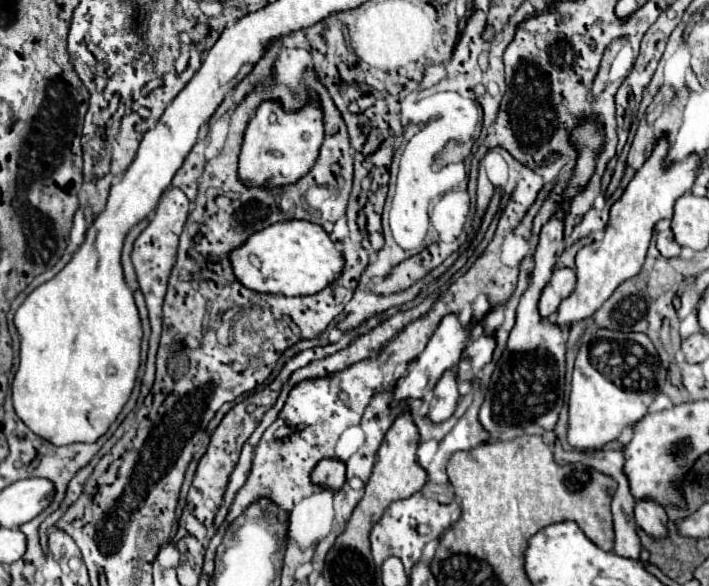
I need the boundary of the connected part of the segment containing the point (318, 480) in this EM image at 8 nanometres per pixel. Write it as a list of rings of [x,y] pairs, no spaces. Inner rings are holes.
[[[328,458],[328,460],[322,460],[310,480],[312,484],[318,484],[318,486],[328,486],[328,490],[340,490],[340,486],[344,484],[344,476],[346,476],[346,466],[334,458]]]

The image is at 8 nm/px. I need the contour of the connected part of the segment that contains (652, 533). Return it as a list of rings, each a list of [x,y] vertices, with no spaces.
[[[636,502],[636,522],[650,538],[666,538],[666,512],[656,502]]]

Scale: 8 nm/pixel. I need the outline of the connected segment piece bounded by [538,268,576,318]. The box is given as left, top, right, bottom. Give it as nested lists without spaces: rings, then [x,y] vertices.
[[[570,268],[554,270],[552,272],[552,278],[544,286],[542,296],[540,296],[540,302],[538,302],[540,316],[542,318],[552,316],[558,310],[560,302],[572,294],[574,286],[576,286],[576,274],[574,274],[574,270],[570,270]]]

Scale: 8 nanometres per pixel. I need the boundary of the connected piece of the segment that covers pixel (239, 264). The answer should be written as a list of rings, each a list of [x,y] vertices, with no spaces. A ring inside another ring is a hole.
[[[286,220],[276,222],[252,234],[242,248],[230,254],[236,278],[256,292],[272,292],[284,296],[310,296],[324,290],[344,270],[344,256],[330,240],[328,232],[312,222]]]

